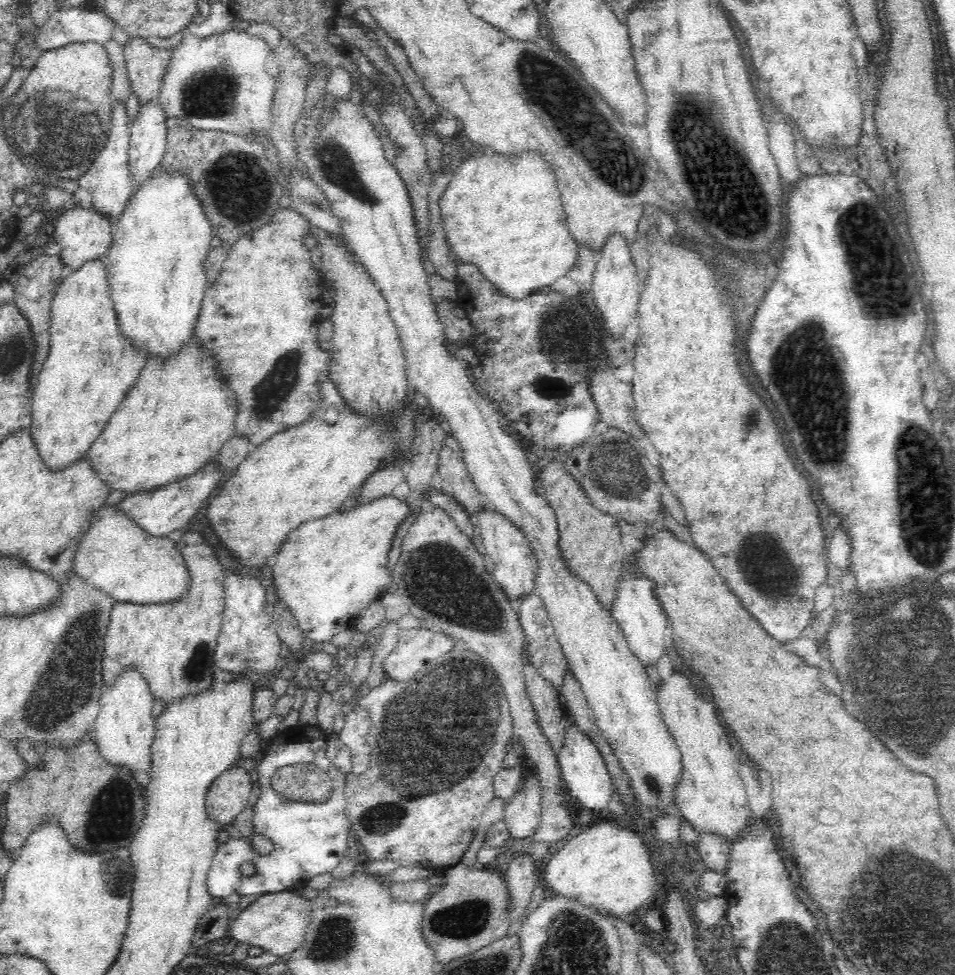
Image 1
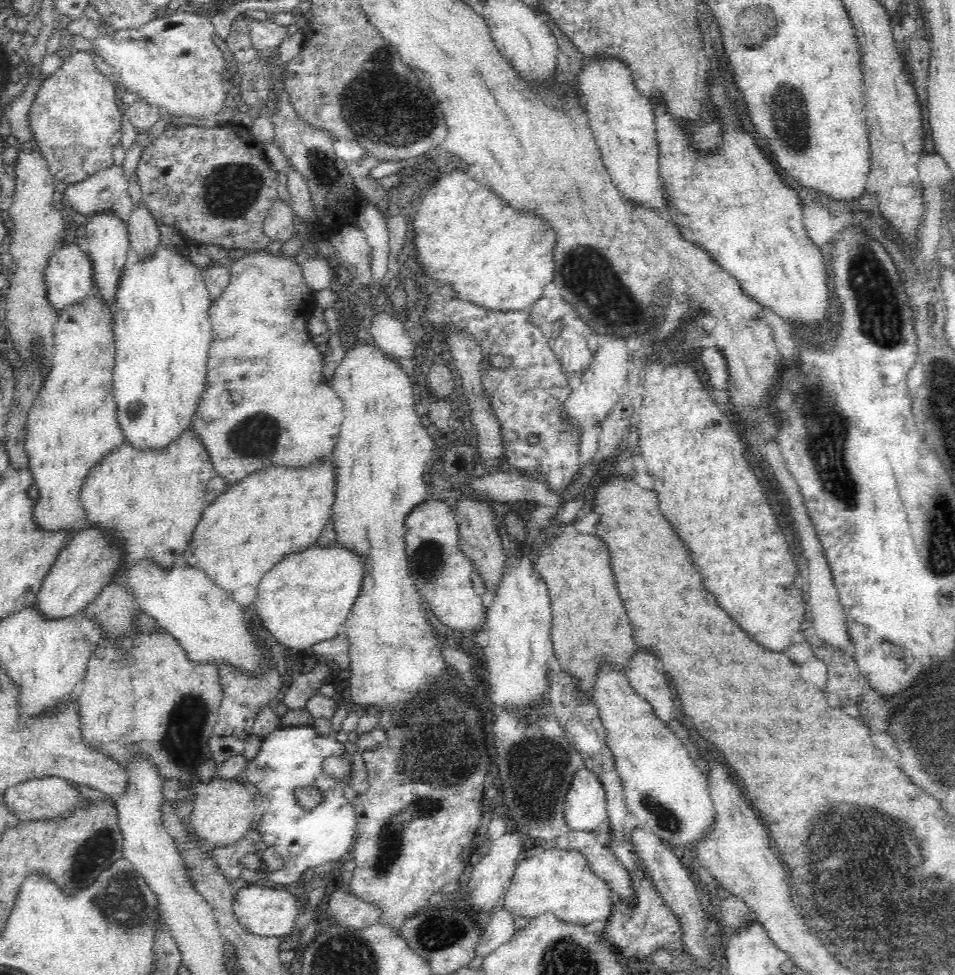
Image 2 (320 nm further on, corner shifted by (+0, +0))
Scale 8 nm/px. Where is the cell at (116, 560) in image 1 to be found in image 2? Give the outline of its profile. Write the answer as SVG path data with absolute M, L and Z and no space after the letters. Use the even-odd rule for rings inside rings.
M142 557L125 567L115 573L110 584L123 588L140 611L176 637L190 660L194 663L226 662L250 672L259 668L261 654L243 625L242 606L220 590L206 573L182 561L176 562L174 568L165 568L152 557Z

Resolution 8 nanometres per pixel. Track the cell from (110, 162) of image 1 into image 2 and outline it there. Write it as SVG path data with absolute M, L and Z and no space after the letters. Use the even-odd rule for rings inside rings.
M110 209L90 213L87 217L86 241L88 242L90 261L92 261L94 269L94 282L96 283L94 291L104 297L111 308L122 267L131 255L127 224L116 215L116 212Z

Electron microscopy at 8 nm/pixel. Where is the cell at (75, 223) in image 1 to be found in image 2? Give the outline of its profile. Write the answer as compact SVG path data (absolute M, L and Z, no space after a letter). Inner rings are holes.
M76 242L56 248L45 270L46 292L58 312L94 292L90 257Z

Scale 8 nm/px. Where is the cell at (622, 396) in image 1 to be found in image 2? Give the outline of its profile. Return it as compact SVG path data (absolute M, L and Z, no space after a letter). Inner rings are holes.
M564 327L559 335L563 340L560 366L564 373L582 372L590 366L592 352L588 349L587 340L581 333L577 333L570 327Z

